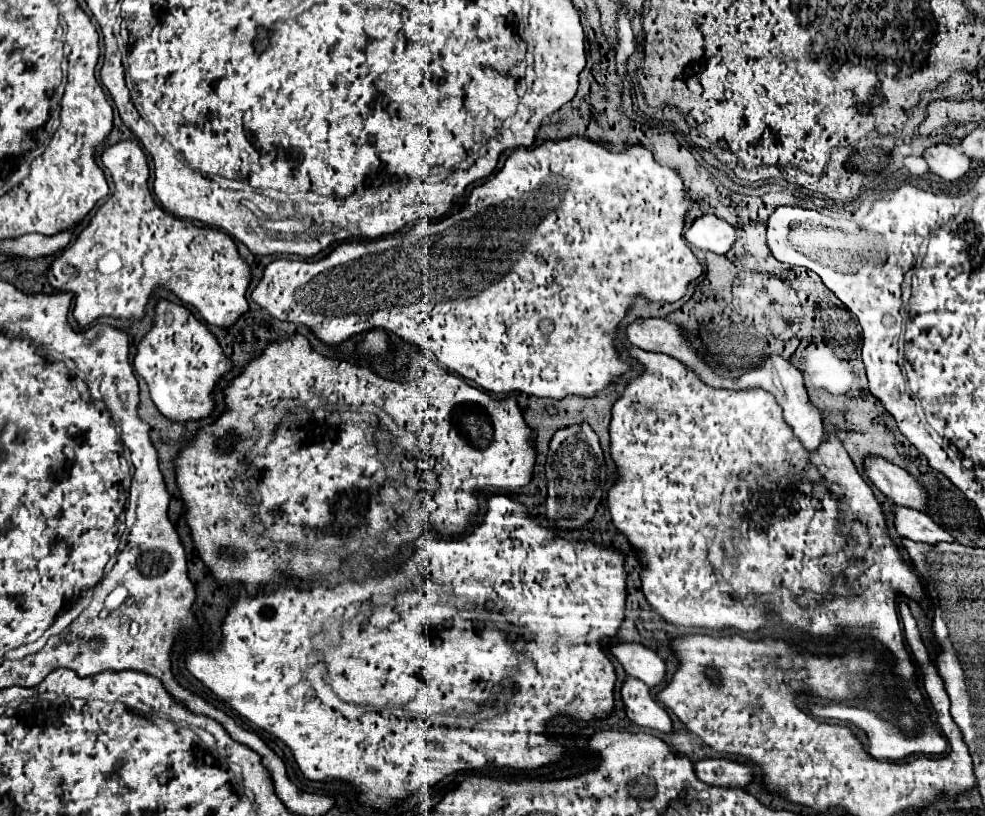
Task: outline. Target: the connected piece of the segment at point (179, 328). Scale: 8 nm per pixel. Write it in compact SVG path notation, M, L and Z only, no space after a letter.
M159 299L155 305L153 327L139 341L135 355L135 371L147 381L151 399L157 409L171 421L197 421L211 413L213 383L231 369L215 335L197 321L187 307Z

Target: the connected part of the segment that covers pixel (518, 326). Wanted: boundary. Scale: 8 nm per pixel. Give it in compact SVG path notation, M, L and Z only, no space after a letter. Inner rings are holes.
M587 137L547 141L539 147L520 147L507 157L504 167L499 172L472 190L466 204L469 215L461 221L448 221L448 217L437 223L421 221L405 233L397 233L377 241L341 243L329 255L313 261L275 259L269 265L265 265L263 275L251 293L251 299L263 309L267 309L275 319L307 325L315 333L315 337L319 337L327 345L339 345L349 335L379 327L385 329L387 333L399 335L403 341L415 343L421 351L433 353L439 359L439 363L445 365L449 371L475 381L481 389L489 393L521 391L537 397L563 399L567 395L591 395L591 393L595 395L605 385L609 385L615 375L621 375L629 369L625 363L619 361L613 349L615 347L613 339L615 339L615 329L621 323L627 309L633 305L635 295L643 295L649 301L671 303L681 299L687 291L687 285L703 273L701 263L697 261L687 241L683 239L683 219L685 213L689 211L689 201L683 189L683 181L677 171L659 165L653 159L651 151L647 151L645 147L629 147L621 153L609 153L603 145L597 145ZM545 319L553 323L551 333L543 333L539 327L539 323Z

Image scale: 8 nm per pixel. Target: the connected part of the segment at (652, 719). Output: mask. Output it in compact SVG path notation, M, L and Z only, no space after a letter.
M631 675L625 677L623 687L621 687L621 701L625 705L627 717L635 725L647 727L647 729L659 729L665 733L671 731L671 717L651 697L649 687L637 677L631 677Z

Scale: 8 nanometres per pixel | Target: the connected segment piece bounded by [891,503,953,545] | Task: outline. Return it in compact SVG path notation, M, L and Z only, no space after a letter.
M891 503L893 515L895 515L895 529L901 537L907 537L911 541L923 541L923 543L939 543L939 541L953 541L949 533L945 533L927 513L917 509L907 509Z

